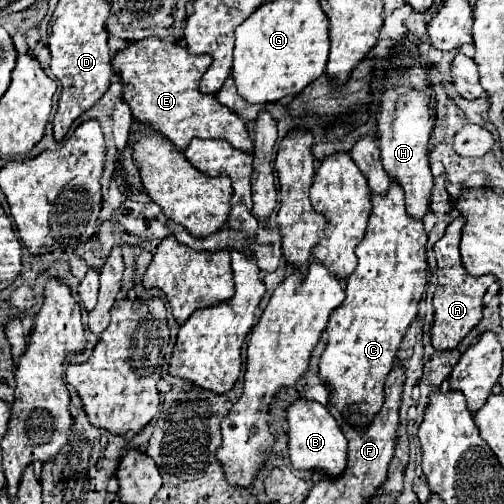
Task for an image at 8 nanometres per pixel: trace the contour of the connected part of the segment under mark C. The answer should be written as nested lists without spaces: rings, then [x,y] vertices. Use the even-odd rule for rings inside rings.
[[[391,182],[391,188],[385,196],[371,196],[373,212],[369,218],[369,226],[365,232],[365,238],[357,244],[355,254],[359,258],[359,264],[355,272],[345,280],[345,300],[343,304],[331,314],[327,324],[327,348],[319,360],[319,378],[323,384],[331,388],[329,404],[337,408],[341,416],[349,416],[349,422],[355,428],[365,428],[377,410],[383,406],[383,384],[387,374],[391,372],[399,344],[411,326],[411,322],[417,318],[419,302],[425,294],[427,284],[427,256],[425,256],[425,244],[427,234],[423,230],[423,222],[409,220],[409,214],[405,212],[405,196],[401,192],[401,186],[397,182]]]

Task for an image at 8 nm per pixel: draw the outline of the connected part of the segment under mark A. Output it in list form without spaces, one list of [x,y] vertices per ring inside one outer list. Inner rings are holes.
[[[455,218],[447,230],[445,236],[433,246],[437,256],[437,290],[433,296],[435,306],[435,320],[431,326],[431,344],[435,350],[455,350],[459,342],[479,324],[481,312],[483,312],[483,296],[487,288],[495,282],[493,276],[469,276],[461,264],[459,258],[459,240],[461,240],[461,228],[465,218]]]

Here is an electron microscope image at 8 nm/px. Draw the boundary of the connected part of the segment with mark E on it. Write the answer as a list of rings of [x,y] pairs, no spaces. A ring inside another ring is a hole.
[[[153,36],[127,44],[113,58],[113,68],[123,82],[123,100],[129,104],[133,118],[147,122],[179,150],[185,150],[191,138],[221,138],[239,150],[253,152],[253,140],[245,130],[245,122],[219,104],[215,96],[199,92],[201,76],[209,66],[211,56],[191,56],[183,44],[163,42]]]

